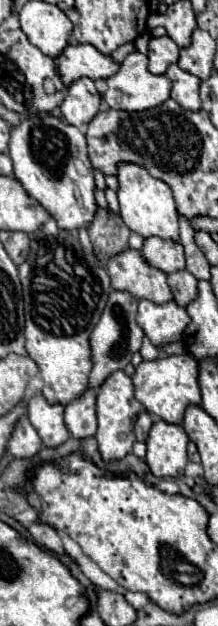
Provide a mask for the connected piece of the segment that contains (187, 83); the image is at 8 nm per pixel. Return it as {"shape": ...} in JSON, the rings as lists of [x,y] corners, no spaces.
{"shape":[[[170,66],[166,72],[166,78],[172,80],[172,98],[190,112],[198,112],[200,110],[200,96],[198,96],[198,88],[200,88],[200,78],[184,72],[178,66]]]}

